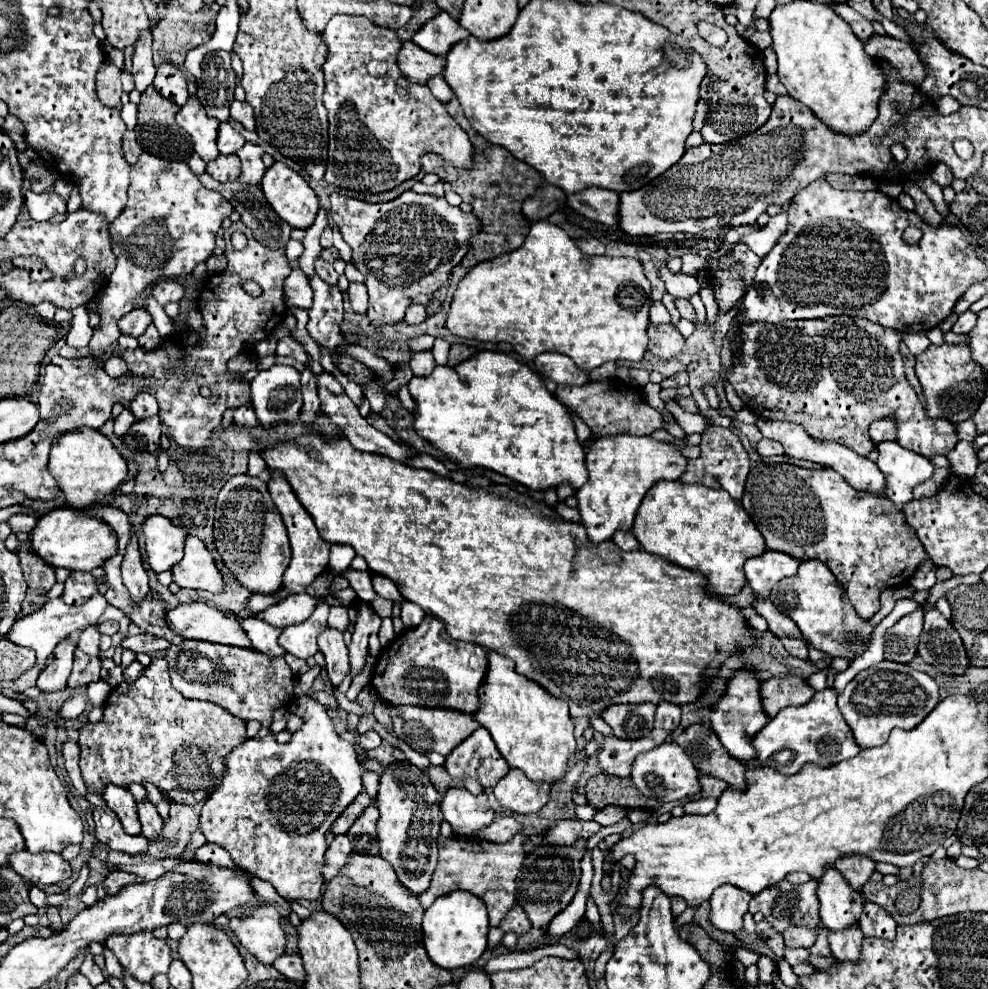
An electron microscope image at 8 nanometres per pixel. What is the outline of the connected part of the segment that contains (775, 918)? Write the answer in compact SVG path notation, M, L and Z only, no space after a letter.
M810 879L798 887L794 885L788 885L788 881L780 881L768 889L764 889L762 893L754 895L752 899L752 913L760 911L764 913L764 917L770 921L770 925L784 933L786 929L790 927L806 927L810 931L816 931L818 925L820 925L820 915L818 915L818 909L820 909L820 903L818 903L818 897L816 897L816 887L818 887L818 881L816 879Z

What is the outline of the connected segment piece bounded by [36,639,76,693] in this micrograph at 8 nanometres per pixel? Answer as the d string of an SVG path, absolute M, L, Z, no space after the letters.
M60 641L60 645L56 647L54 653L54 661L40 673L38 677L38 689L44 693L56 693L56 691L64 691L68 689L68 677L72 671L72 653L76 649L76 643L68 641Z

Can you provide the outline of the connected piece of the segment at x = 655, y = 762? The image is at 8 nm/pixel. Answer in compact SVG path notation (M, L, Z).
M662 743L656 749L638 755L634 765L632 765L630 777L644 797L652 797L652 799L662 801L662 803L678 801L678 799L692 797L692 795L700 793L698 771L692 765L690 757L684 753L684 749L680 749L678 743Z

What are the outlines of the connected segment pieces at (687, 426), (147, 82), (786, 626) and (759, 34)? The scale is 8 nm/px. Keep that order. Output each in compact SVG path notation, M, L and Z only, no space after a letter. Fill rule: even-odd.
M668 401L668 403L666 403L666 407L668 407L668 411L678 419L678 423L680 423L680 427L684 429L684 433L686 433L686 435L692 435L692 433L702 435L702 433L708 429L708 421L706 421L706 417L704 417L704 415L682 411L682 409L678 407L678 403L676 403L676 401Z
M148 29L140 31L138 41L134 45L134 55L132 55L132 75L136 81L136 89L142 93L146 87L152 85L156 67L152 63L152 33Z
M756 599L754 603L754 609L768 621L768 627L774 635L778 637L800 637L804 641L804 635L800 633L800 629L796 627L796 623L786 617L784 613L780 613L772 601L764 601L764 599Z
M756 31L750 38L750 42L756 45L757 49L764 51L767 47L770 46L772 38L768 31Z

